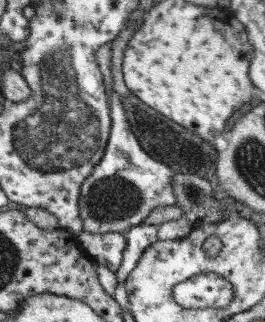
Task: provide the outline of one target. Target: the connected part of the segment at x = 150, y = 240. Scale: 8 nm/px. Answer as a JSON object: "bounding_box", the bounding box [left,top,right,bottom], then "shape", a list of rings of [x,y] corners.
{"bounding_box":[114,222,158,284],"shape":[[[144,222],[140,226],[134,226],[128,230],[128,234],[124,234],[126,238],[126,250],[124,250],[124,256],[122,256],[122,264],[120,268],[114,272],[116,276],[116,282],[118,284],[124,284],[128,274],[134,270],[136,262],[140,260],[142,252],[154,244],[158,240],[158,226],[146,226]]]}

